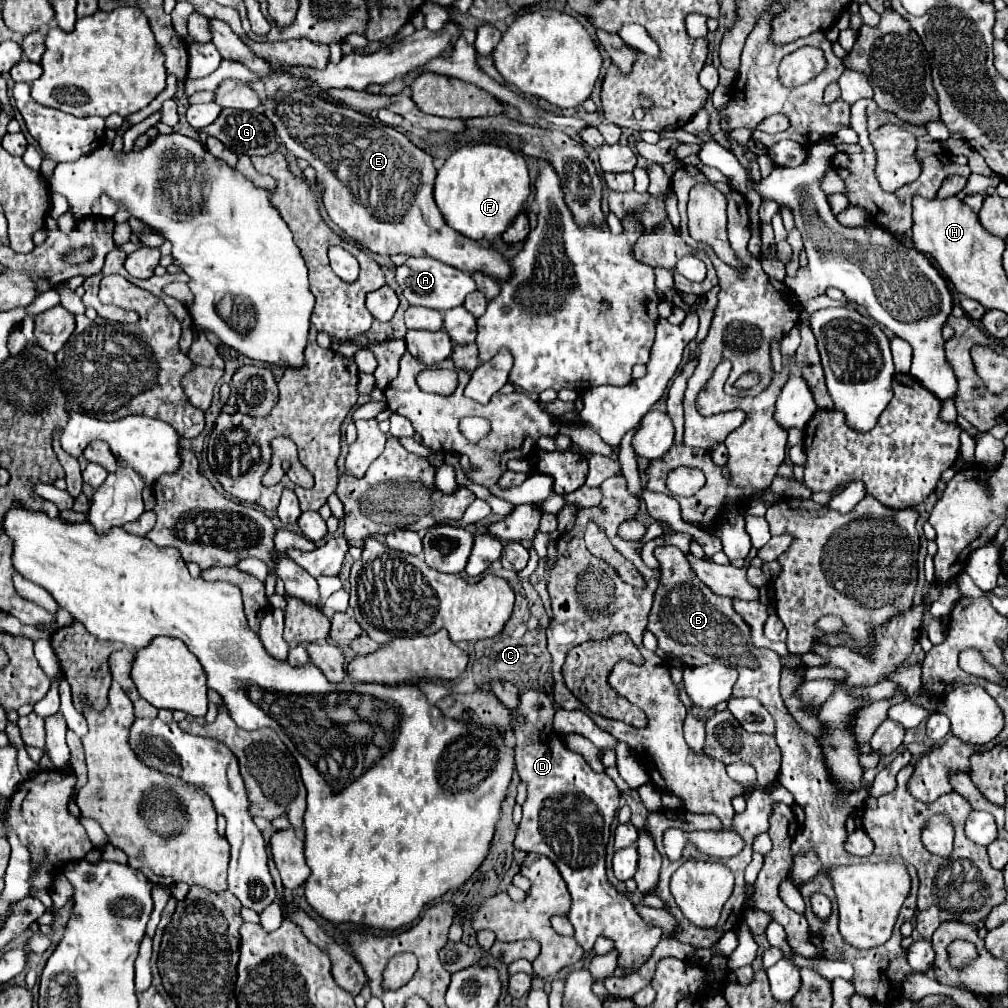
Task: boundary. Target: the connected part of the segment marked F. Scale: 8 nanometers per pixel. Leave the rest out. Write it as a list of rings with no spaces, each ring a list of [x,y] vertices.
[[[468,142],[456,148],[438,170],[434,186],[436,204],[448,226],[478,242],[492,242],[500,234],[504,234],[504,242],[508,244],[524,240],[530,232],[528,214],[522,210],[528,194],[530,178],[524,156],[520,152],[512,152],[508,146],[498,146],[492,142]]]

